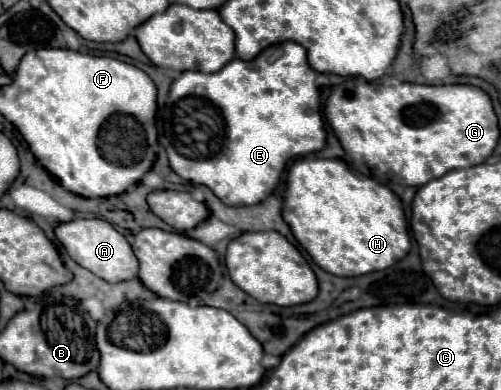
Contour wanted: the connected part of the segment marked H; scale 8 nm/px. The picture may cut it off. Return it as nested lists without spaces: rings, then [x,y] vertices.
[[[295,160],[287,174],[283,218],[317,266],[335,276],[363,276],[385,270],[411,250],[401,200],[383,184],[353,170],[343,160]]]

